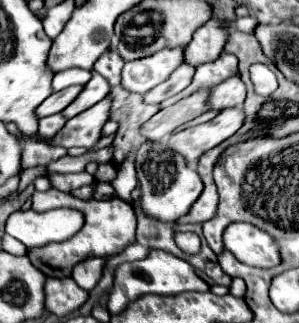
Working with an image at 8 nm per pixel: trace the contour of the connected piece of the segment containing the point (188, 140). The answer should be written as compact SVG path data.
M224 109L208 123L172 133L168 145L178 153L182 153L188 165L194 167L200 155L204 155L208 149L214 149L216 145L232 137L242 127L242 123L244 123L242 109Z

